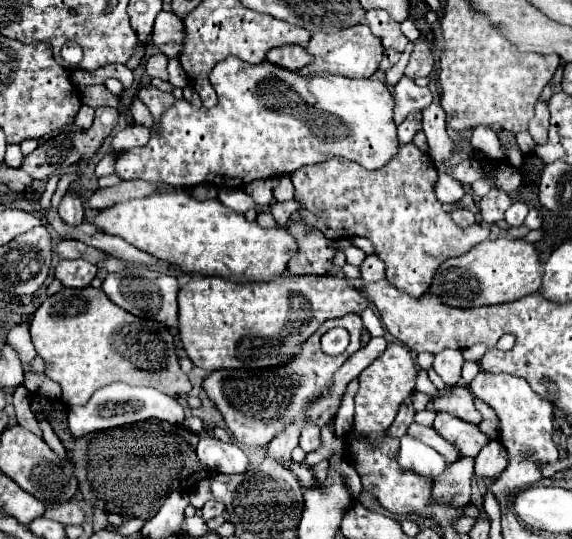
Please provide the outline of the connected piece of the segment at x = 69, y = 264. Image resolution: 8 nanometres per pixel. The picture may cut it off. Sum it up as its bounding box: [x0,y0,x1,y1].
[55,259,97,289]

